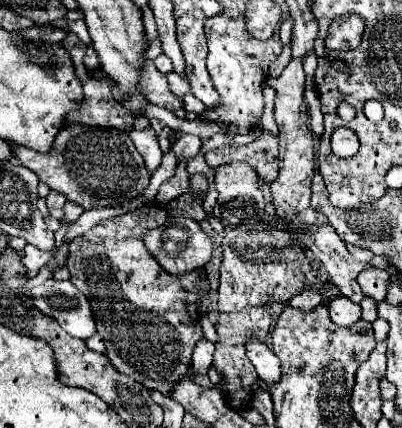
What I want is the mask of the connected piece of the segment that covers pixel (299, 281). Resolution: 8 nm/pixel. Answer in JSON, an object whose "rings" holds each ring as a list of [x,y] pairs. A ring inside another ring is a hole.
{"rings":[[[255,223],[253,227],[225,229],[223,237],[223,263],[219,279],[221,283],[217,291],[219,311],[241,311],[245,307],[261,307],[273,303],[285,305],[305,289],[321,293],[321,305],[341,295],[339,287],[329,281],[325,267],[319,267],[317,271],[307,253],[283,229],[269,227],[267,223]]]}

